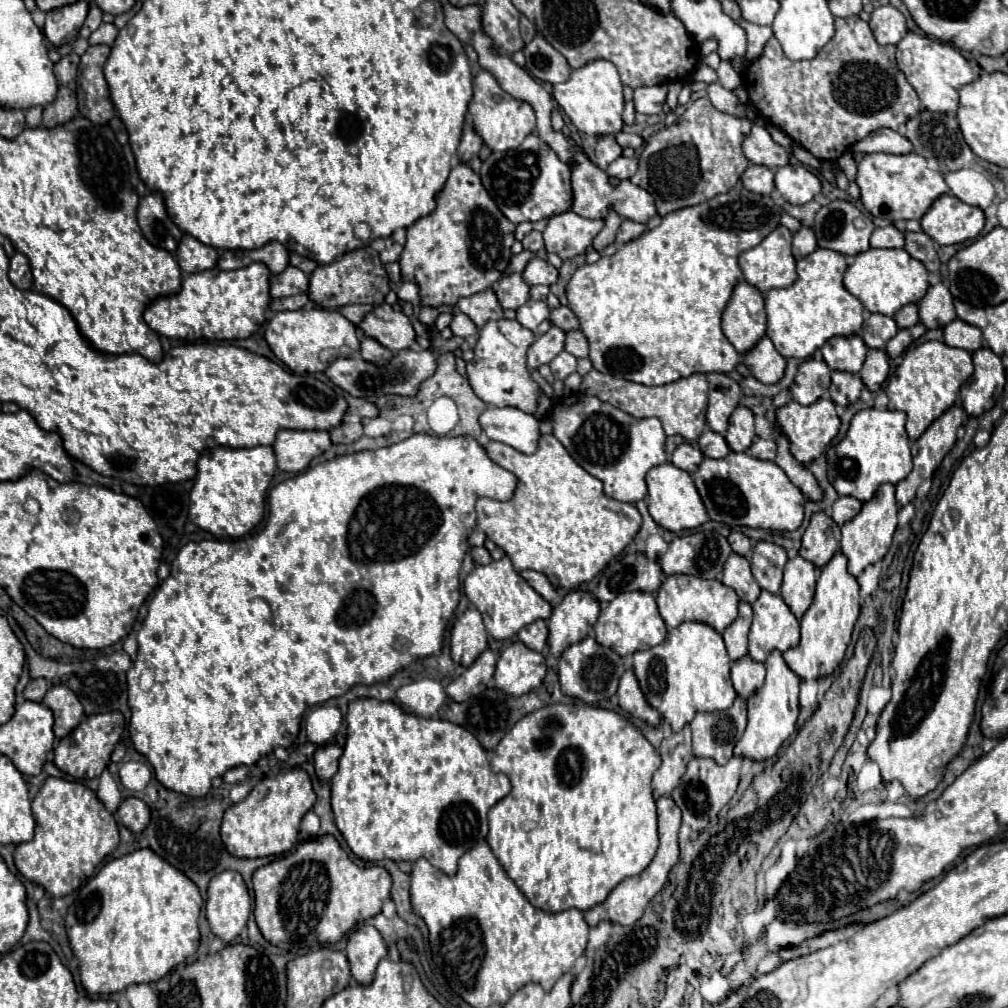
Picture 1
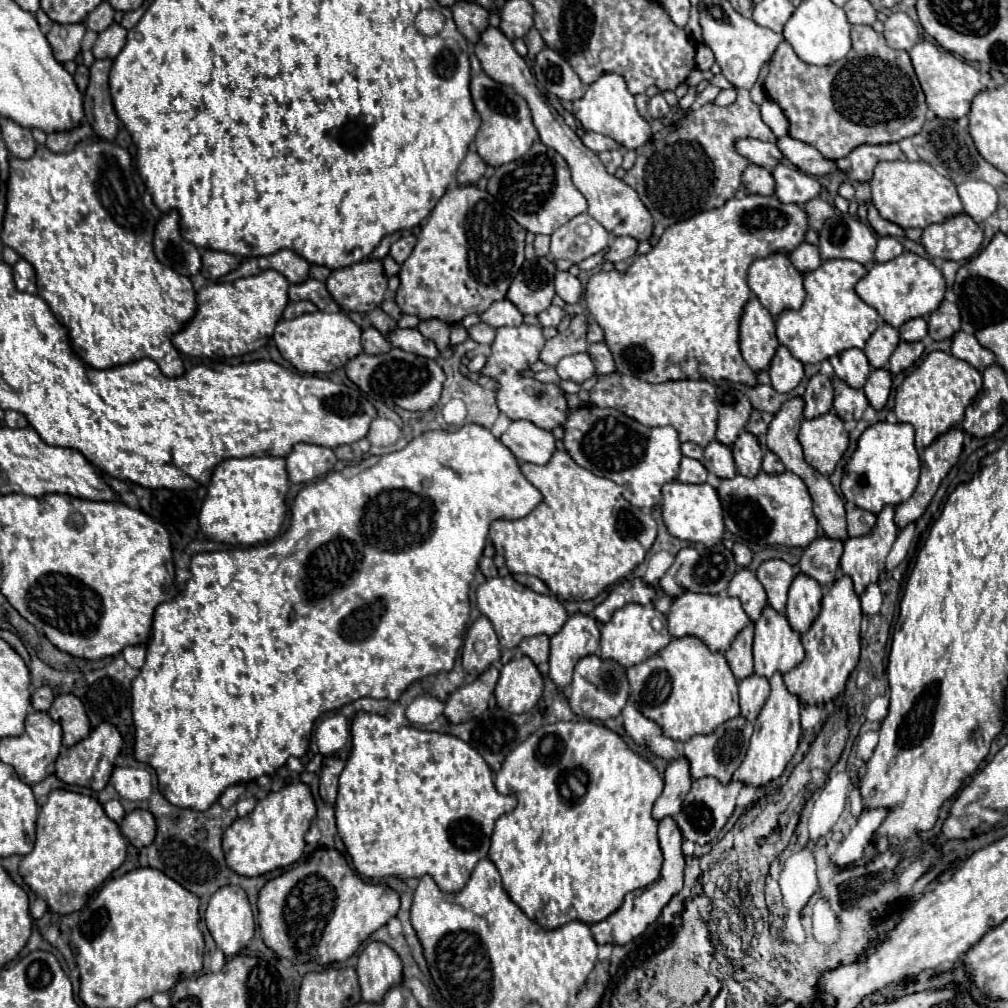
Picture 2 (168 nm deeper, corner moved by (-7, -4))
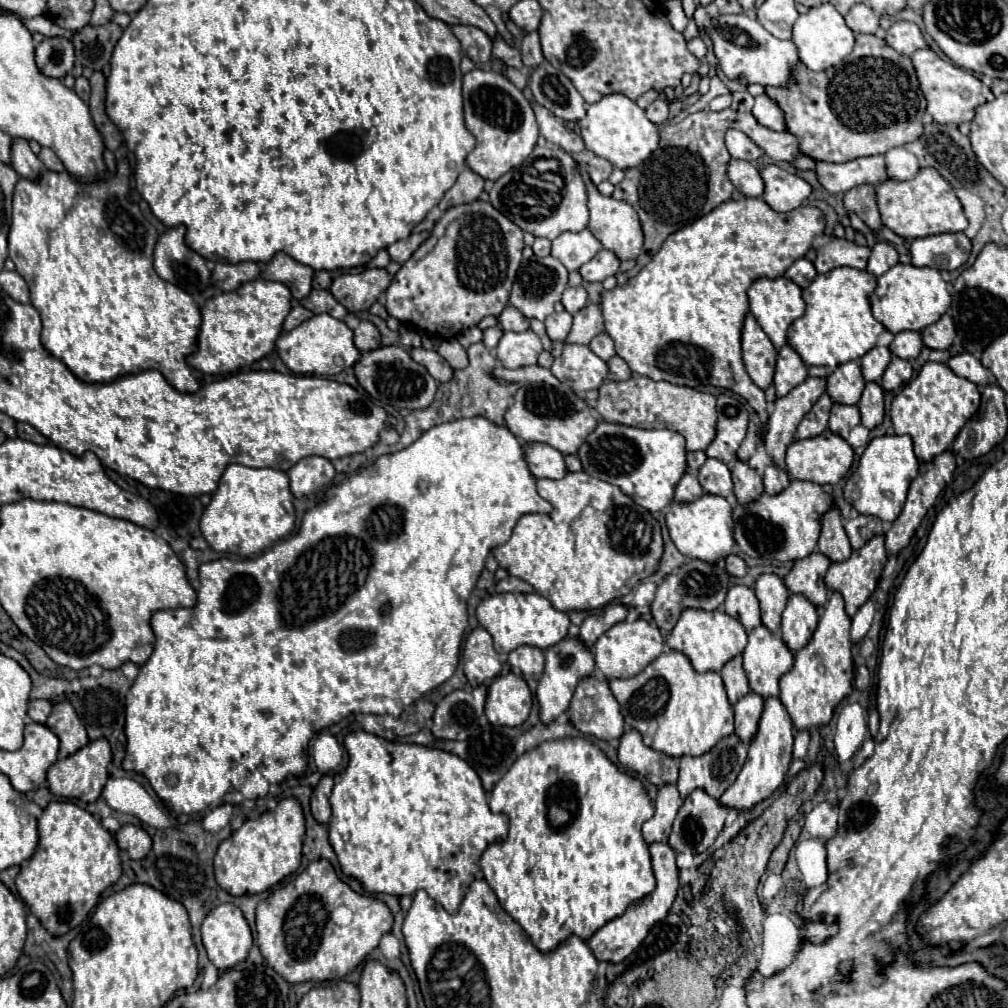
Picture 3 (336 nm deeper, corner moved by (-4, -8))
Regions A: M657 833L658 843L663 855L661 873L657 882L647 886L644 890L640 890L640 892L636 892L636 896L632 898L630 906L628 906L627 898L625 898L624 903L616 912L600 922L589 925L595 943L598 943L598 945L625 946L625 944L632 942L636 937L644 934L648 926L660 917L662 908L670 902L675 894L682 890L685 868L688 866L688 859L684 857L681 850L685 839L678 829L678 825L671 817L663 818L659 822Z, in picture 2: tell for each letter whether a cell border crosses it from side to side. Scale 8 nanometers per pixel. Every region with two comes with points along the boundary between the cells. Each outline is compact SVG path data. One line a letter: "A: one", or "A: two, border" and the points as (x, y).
A: one

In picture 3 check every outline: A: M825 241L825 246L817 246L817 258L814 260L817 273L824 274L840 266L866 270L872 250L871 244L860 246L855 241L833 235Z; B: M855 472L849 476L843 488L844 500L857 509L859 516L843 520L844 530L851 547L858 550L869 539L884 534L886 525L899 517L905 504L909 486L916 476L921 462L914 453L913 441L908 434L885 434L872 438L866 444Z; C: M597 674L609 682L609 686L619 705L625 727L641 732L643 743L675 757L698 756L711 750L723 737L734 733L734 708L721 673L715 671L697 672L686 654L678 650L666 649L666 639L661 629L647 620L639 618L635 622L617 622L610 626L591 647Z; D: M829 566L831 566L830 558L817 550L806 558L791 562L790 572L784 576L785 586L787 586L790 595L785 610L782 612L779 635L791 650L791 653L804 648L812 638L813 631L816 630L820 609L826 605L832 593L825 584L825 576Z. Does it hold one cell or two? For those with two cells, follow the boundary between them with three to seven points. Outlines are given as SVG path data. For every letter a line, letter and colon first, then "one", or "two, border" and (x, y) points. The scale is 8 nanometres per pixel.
A: one
B: two, border (860, 515), (875, 515), (885, 525)
C: two, border (665, 649), (635, 675), (630, 677), (612, 677), (608, 681)
D: two, border (790, 593), (802, 593), (820, 608)

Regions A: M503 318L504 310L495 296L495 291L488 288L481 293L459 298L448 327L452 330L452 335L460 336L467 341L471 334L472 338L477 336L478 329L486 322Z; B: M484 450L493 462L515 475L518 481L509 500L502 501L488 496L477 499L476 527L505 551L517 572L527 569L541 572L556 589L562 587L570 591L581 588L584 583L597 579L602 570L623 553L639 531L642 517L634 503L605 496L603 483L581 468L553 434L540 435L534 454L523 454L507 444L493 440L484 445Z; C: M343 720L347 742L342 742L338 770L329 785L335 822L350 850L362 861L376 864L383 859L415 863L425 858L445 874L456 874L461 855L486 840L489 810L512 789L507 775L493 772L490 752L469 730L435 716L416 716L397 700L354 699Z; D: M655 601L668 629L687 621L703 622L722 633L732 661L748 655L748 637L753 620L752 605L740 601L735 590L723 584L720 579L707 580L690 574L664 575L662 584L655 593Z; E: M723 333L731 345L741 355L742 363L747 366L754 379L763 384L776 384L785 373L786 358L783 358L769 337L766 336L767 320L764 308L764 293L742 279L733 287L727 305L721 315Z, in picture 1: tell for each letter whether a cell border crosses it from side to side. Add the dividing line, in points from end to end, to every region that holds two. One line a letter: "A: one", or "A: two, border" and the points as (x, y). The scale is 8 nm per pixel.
A: two, border (455, 310), (462, 311), (477, 329)
B: one
C: one
D: two, border (740, 601), (737, 605), (736, 616), (721, 632)
E: two, border (765, 335), (749, 349), (739, 354)

